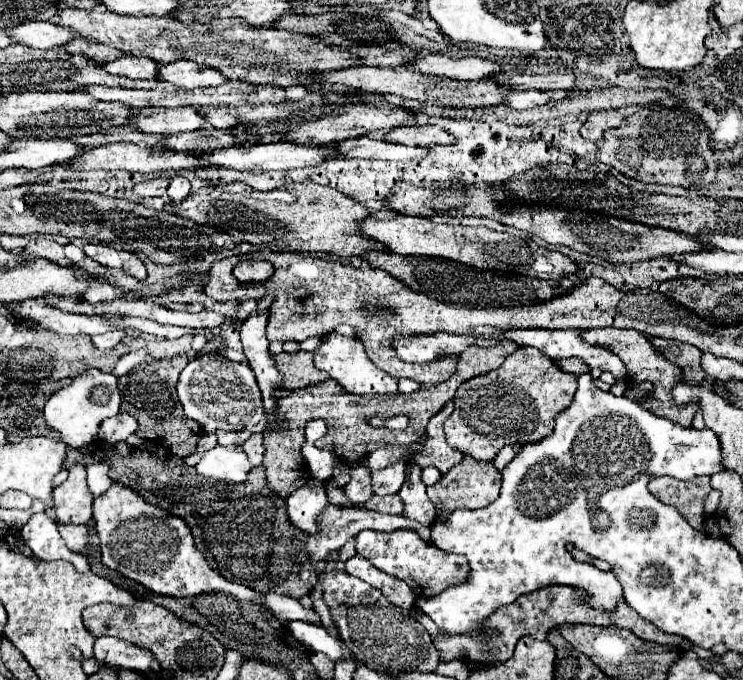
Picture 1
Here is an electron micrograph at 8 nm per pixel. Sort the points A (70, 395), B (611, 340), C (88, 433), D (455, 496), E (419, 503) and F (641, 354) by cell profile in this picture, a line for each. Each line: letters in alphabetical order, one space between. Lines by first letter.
A C
B F
D
E

